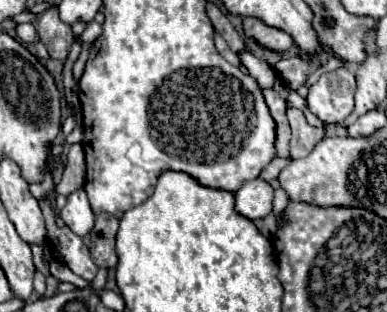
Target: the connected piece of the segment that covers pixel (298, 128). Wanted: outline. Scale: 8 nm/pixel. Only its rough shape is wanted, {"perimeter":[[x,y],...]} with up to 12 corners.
{"perimeter":[[288,107],[290,157],[306,157],[326,127],[312,127],[304,113]]}

